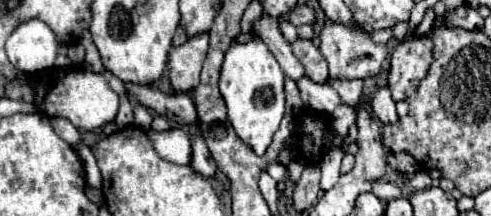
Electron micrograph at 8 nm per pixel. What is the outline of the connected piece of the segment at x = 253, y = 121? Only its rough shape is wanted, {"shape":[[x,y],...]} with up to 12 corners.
{"shape":[[260,38],[232,44],[220,94],[256,156],[284,118],[284,72]]}

